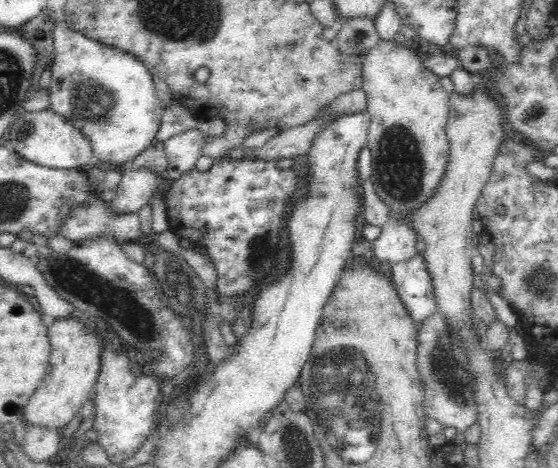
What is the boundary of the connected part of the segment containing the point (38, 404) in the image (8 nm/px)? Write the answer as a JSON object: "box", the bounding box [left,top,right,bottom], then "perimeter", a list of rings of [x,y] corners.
{"box":[21,318,102,430],"perimeter":[[[80,318],[54,320],[47,328],[50,343],[49,368],[38,391],[23,407],[21,418],[26,428],[44,427],[60,430],[78,415],[84,403],[92,399],[94,385],[100,372],[102,342],[92,328]]]}

